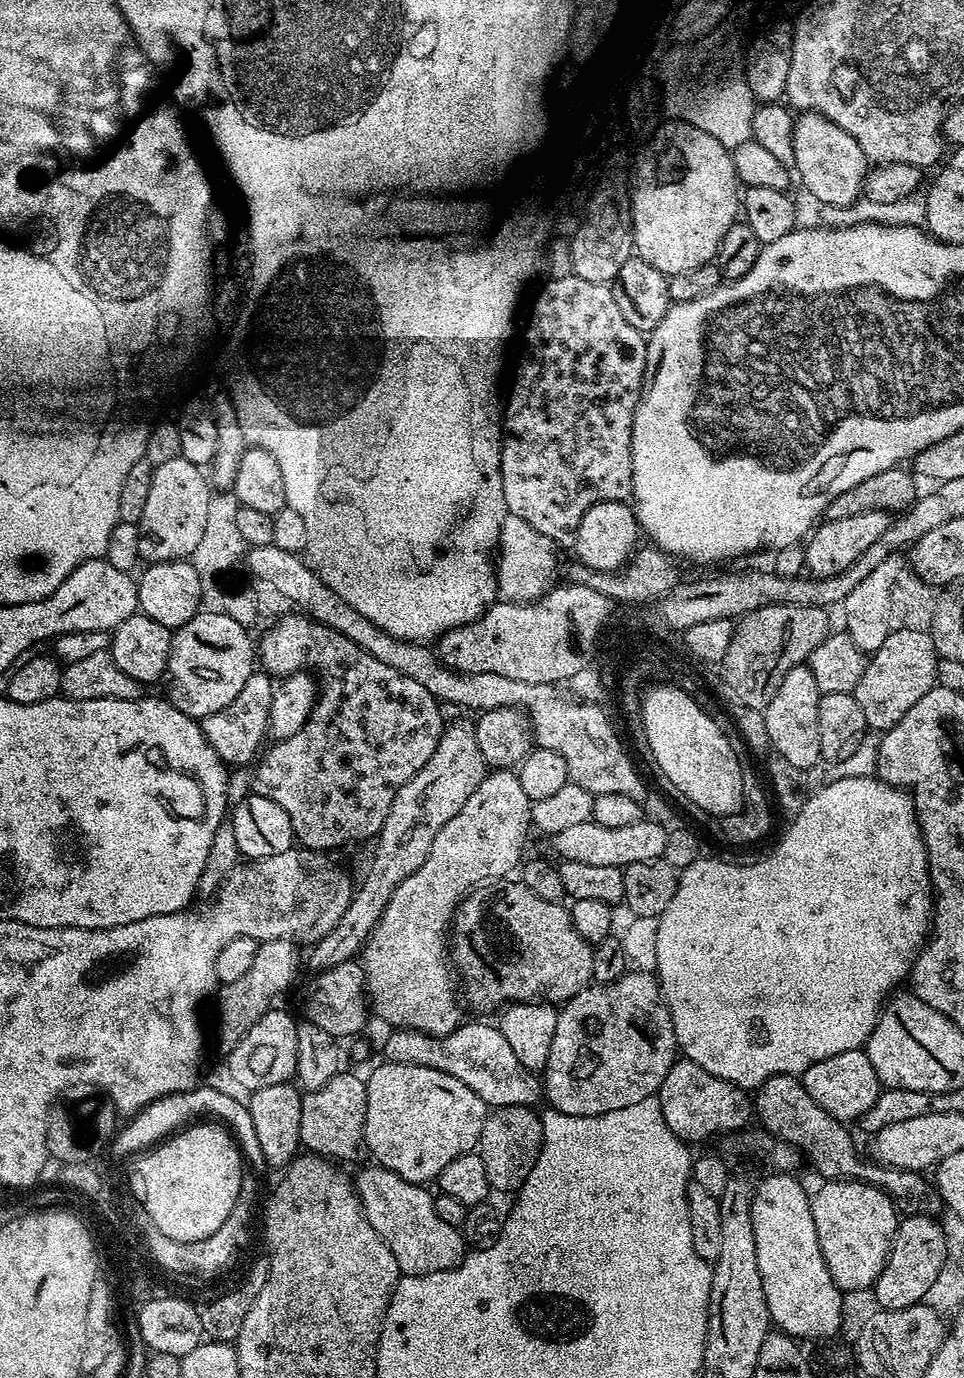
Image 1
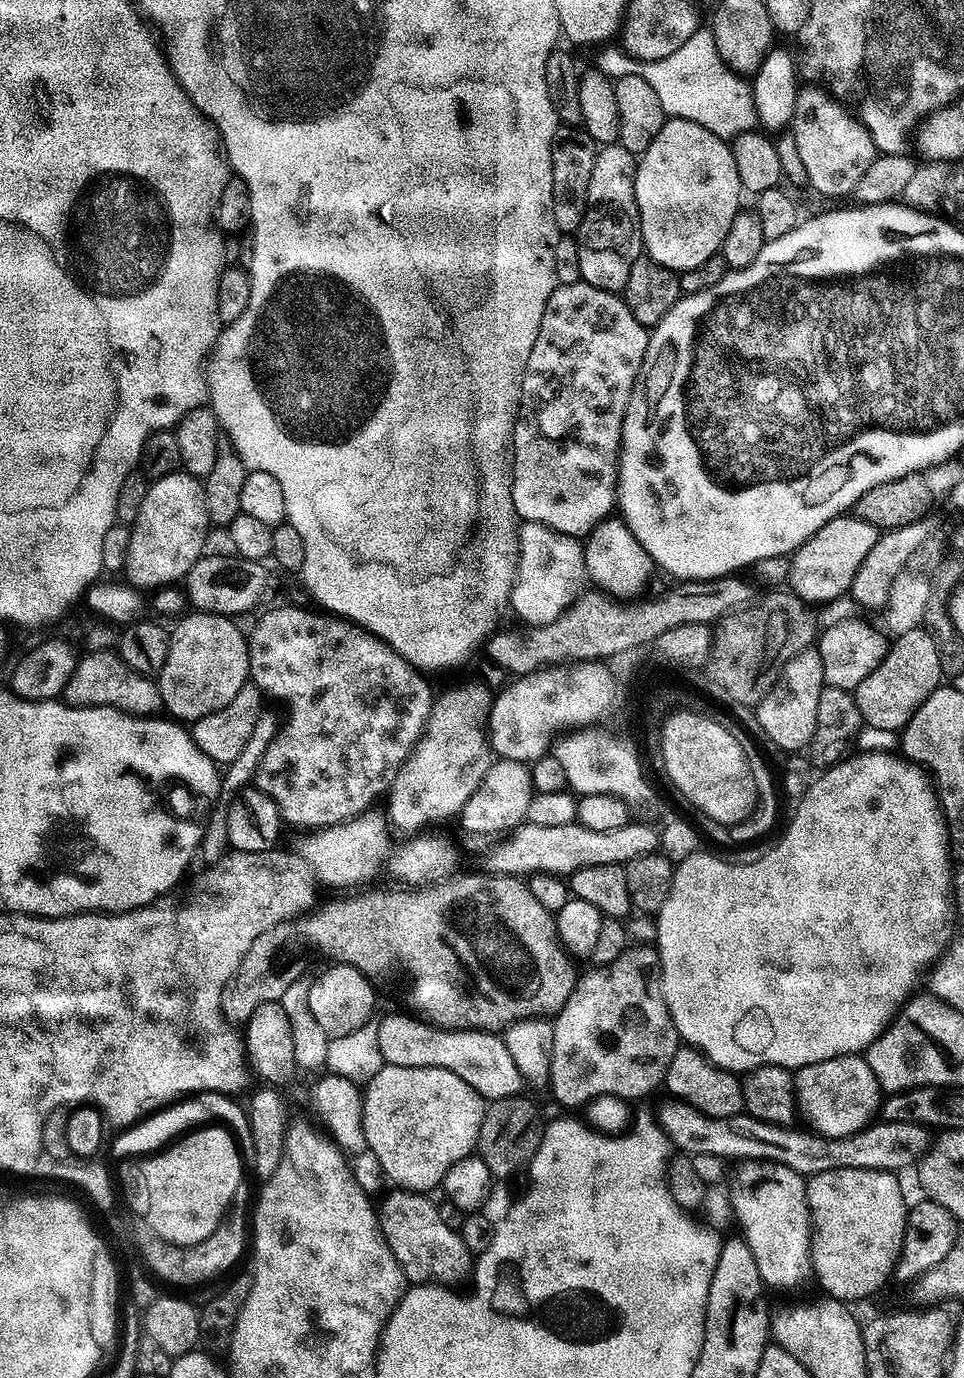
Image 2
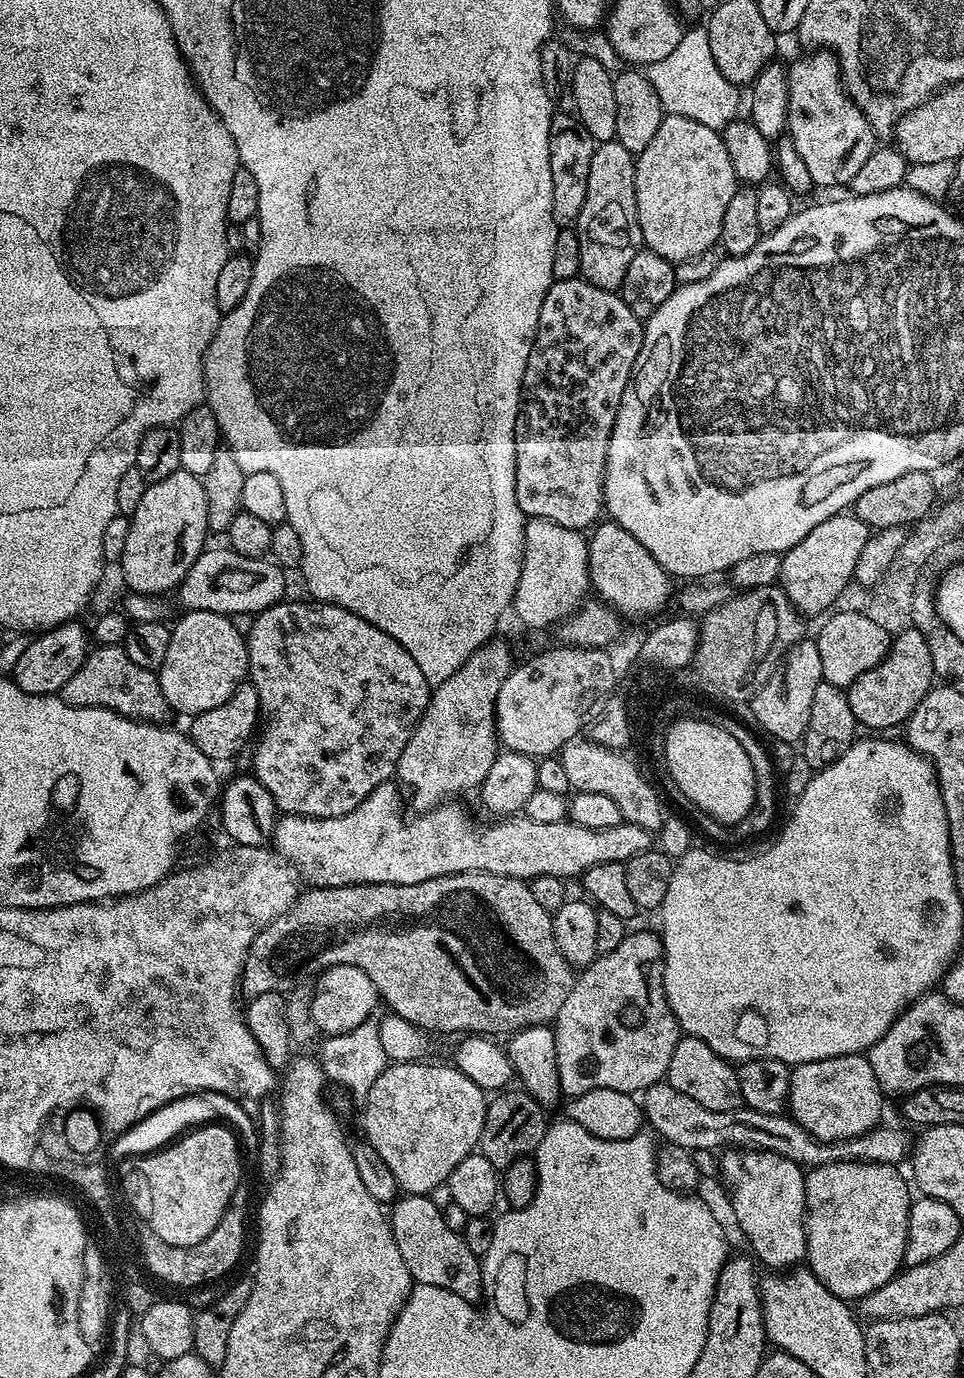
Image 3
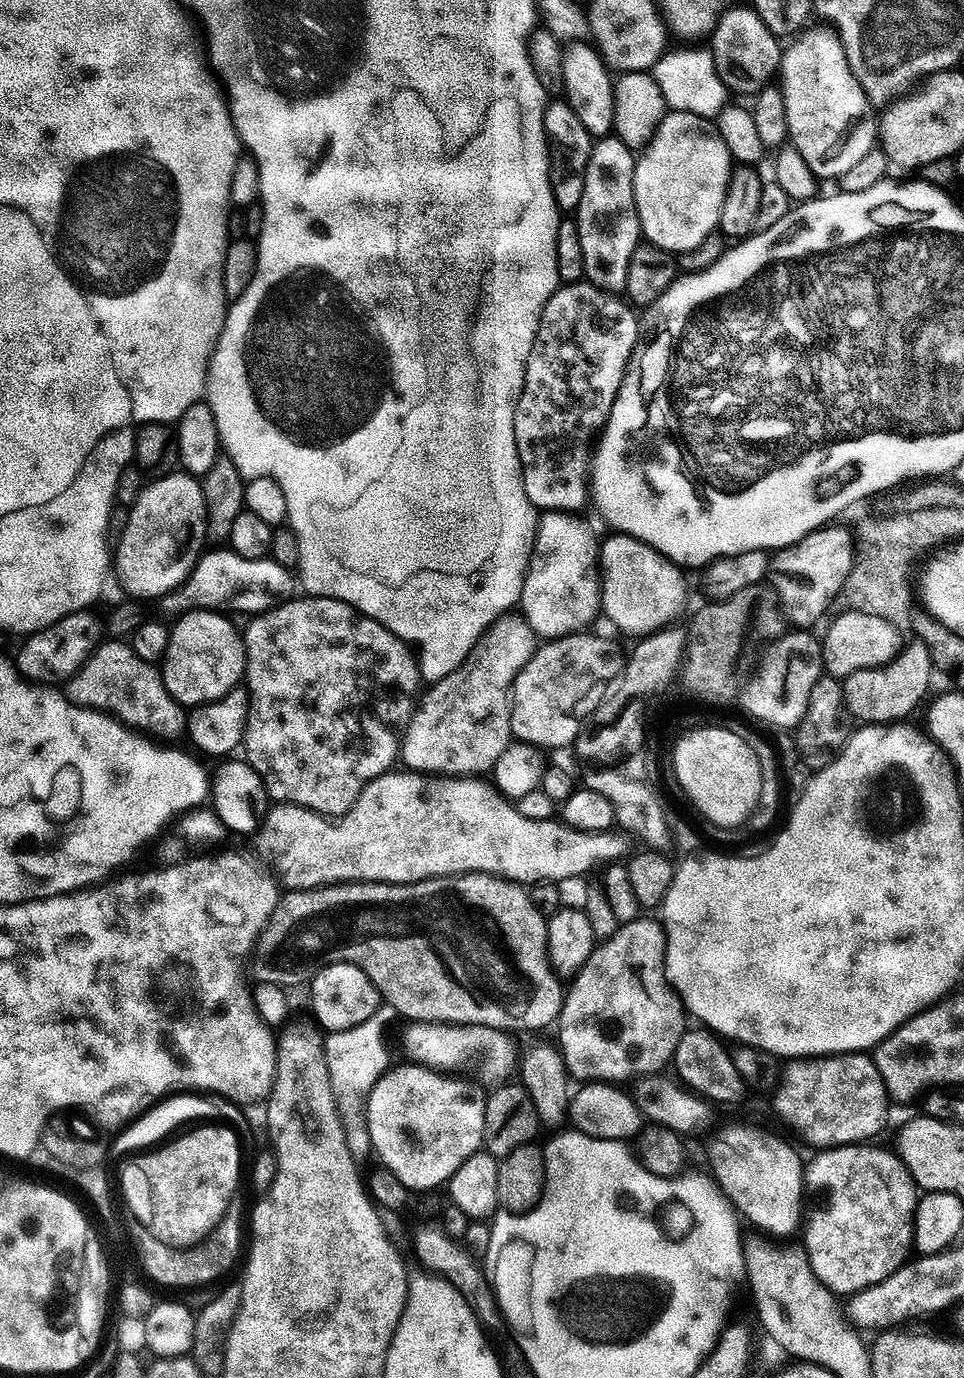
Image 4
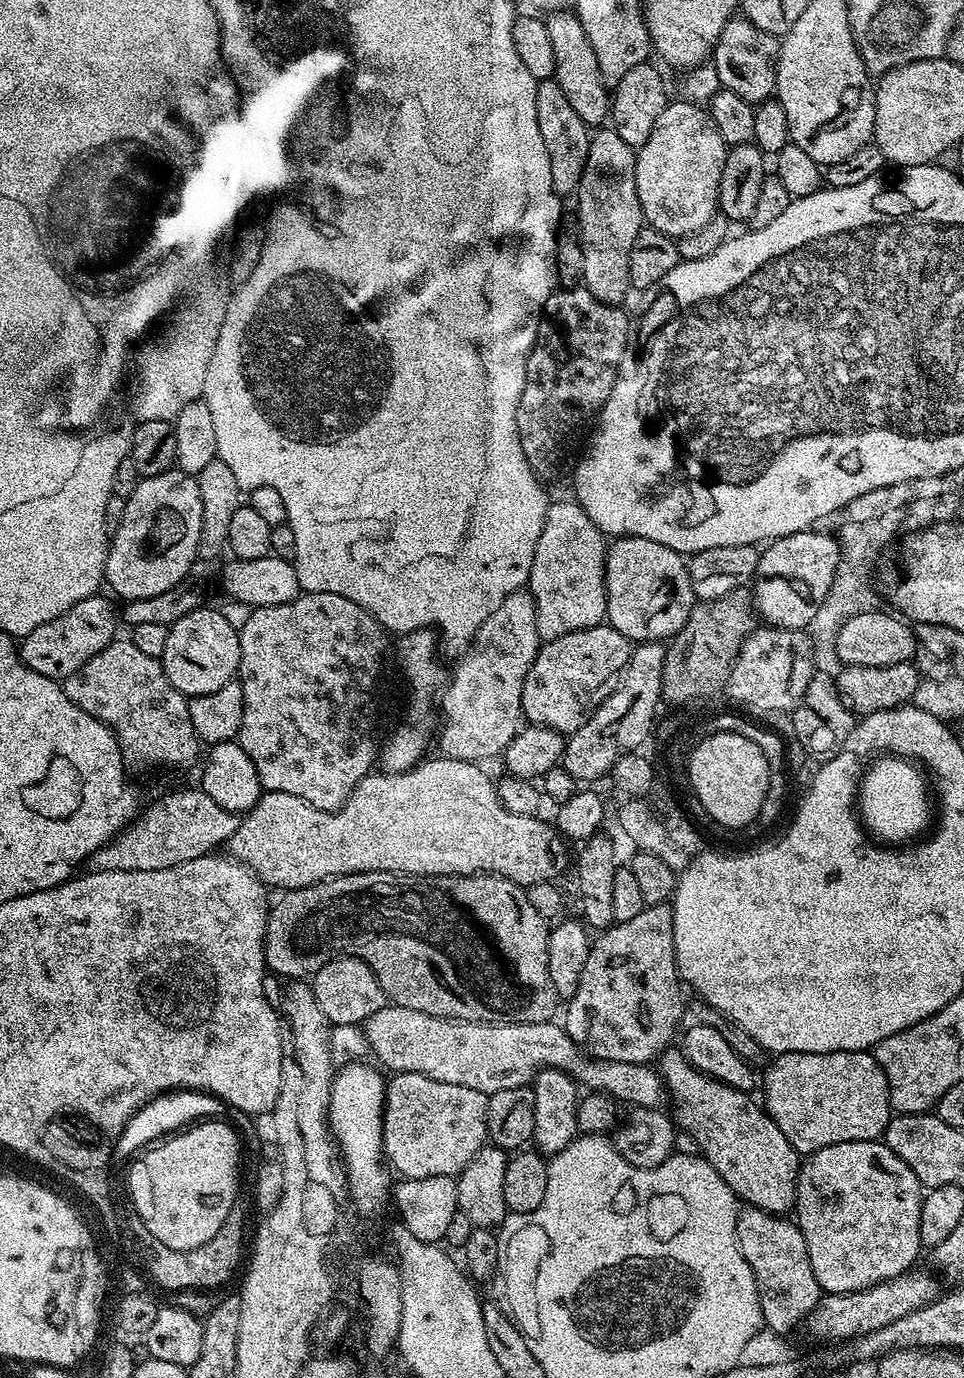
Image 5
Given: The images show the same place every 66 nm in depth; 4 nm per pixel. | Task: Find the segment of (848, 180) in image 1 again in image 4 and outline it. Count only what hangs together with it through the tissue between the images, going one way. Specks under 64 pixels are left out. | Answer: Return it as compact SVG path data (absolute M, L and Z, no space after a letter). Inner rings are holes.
M809 27L801 31L791 41L793 44L783 49L778 71L778 87L786 102L786 126L791 147L796 148L802 158L806 158L806 166L810 166L810 170L814 170L814 174L821 181L835 181L846 170L855 166L862 157L870 154L872 148L877 147L878 116L877 113L872 113L874 104L869 93L864 91L850 68L839 35L831 27L825 27Z

